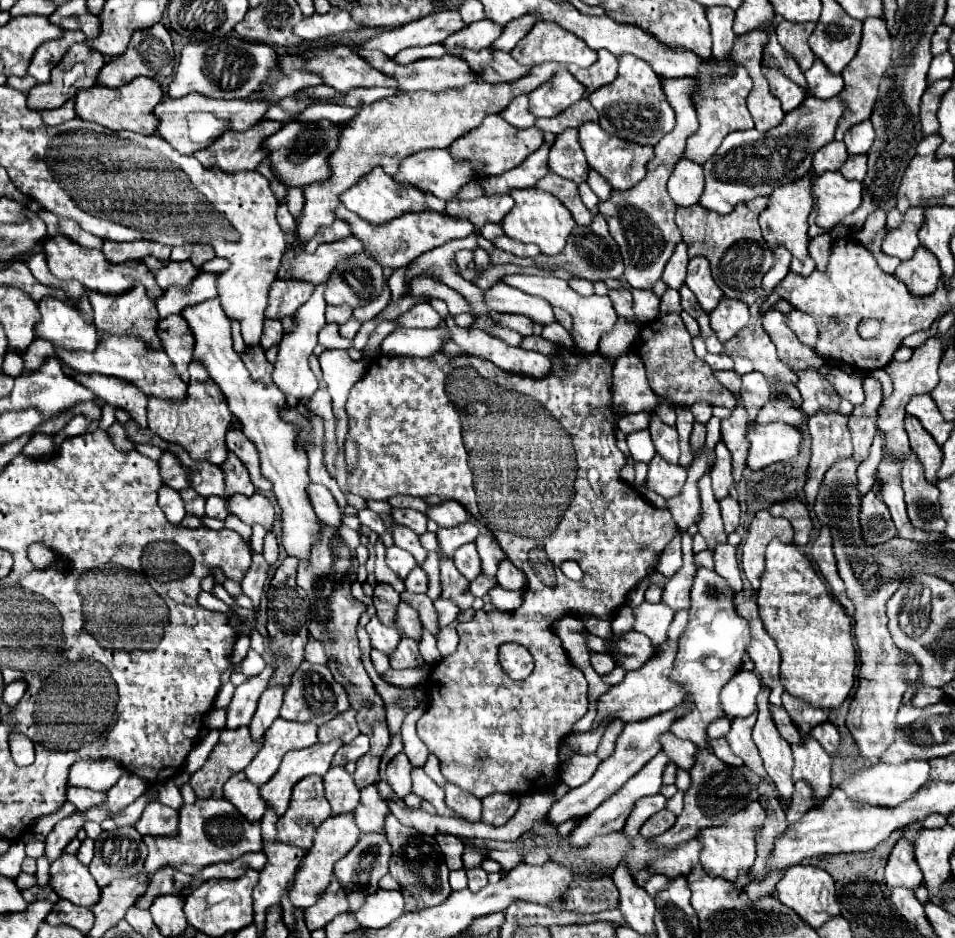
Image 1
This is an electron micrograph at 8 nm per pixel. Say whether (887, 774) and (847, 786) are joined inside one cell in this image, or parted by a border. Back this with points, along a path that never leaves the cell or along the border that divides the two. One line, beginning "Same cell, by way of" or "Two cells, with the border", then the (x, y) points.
Same cell, by way of (867, 784)

